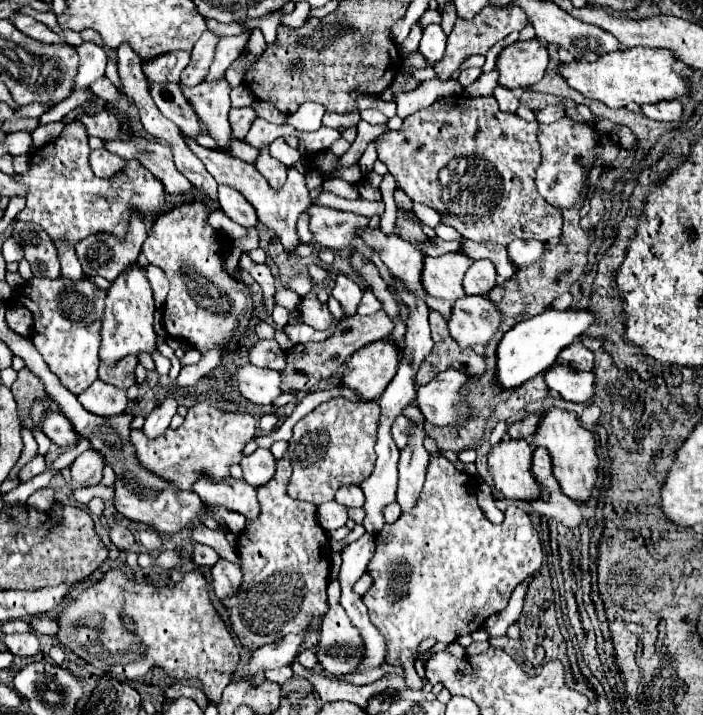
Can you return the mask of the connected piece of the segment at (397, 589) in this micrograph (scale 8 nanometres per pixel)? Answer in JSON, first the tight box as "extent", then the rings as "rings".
{"extent":[363,437,543,690],"rings":[[[426,437],[424,446],[430,452],[431,459],[423,492],[411,512],[401,514],[393,524],[385,524],[383,530],[375,536],[377,550],[367,566],[367,572],[373,576],[373,586],[363,596],[363,602],[369,608],[369,620],[387,640],[385,664],[399,666],[405,674],[405,684],[413,690],[423,686],[413,664],[415,652],[425,638],[433,638],[437,642],[453,642],[463,634],[479,630],[491,614],[507,608],[515,586],[527,576],[535,574],[543,562],[539,534],[525,510],[513,504],[504,512],[503,524],[491,524],[477,504],[477,486],[471,480],[473,476],[459,472],[439,452],[432,438]]]}

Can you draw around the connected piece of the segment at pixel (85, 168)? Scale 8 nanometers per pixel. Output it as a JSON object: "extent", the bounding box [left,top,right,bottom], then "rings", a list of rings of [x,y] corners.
{"extent":[17,120,167,244],"rings":[[[79,120],[69,122],[63,132],[49,144],[37,148],[29,158],[29,170],[19,176],[27,186],[27,206],[17,214],[25,222],[39,224],[53,242],[65,240],[77,244],[91,234],[113,234],[125,238],[129,220],[137,214],[145,224],[153,224],[167,206],[167,192],[139,160],[125,160],[125,166],[111,178],[99,178],[89,166],[89,136]]]}

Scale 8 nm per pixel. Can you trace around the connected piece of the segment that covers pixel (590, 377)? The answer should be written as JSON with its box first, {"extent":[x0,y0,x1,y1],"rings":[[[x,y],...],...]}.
{"extent":[545,368,595,404],"rings":[[[551,368],[545,374],[545,382],[551,390],[559,392],[561,398],[573,404],[589,404],[595,396],[595,374],[577,372],[573,368]]]}

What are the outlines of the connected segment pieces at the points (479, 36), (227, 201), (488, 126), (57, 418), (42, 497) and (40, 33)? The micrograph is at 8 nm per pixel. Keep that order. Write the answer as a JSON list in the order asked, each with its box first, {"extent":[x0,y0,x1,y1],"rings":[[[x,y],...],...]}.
[{"extent":[433,6,527,78],"rings":[[[485,6],[473,20],[459,20],[455,22],[453,26],[453,32],[449,34],[449,40],[447,40],[447,50],[445,50],[445,56],[433,66],[437,76],[439,78],[449,78],[459,66],[463,60],[467,60],[469,56],[475,56],[475,54],[487,54],[487,50],[499,42],[501,38],[505,38],[507,34],[511,34],[513,30],[523,30],[527,24],[527,16],[525,12],[521,12],[519,8],[505,8],[505,10],[495,10],[493,6]]]},{"extent":[219,186,257,228],"rings":[[[219,186],[219,204],[223,212],[243,228],[255,228],[257,226],[257,216],[253,206],[233,188],[229,186]]]},{"extent":[377,94,563,246],"rings":[[[465,94],[461,96],[447,96],[447,98],[439,98],[437,102],[433,102],[429,108],[423,108],[423,110],[417,110],[413,116],[405,118],[403,120],[403,126],[401,130],[397,132],[387,132],[383,136],[379,136],[377,140],[377,152],[379,152],[379,160],[385,162],[385,166],[389,168],[389,172],[393,174],[395,182],[397,182],[397,188],[401,188],[407,196],[411,196],[413,202],[421,202],[421,204],[427,204],[431,206],[435,212],[439,212],[443,216],[443,224],[447,226],[453,226],[463,238],[469,238],[469,240],[477,240],[477,242],[493,242],[493,244],[501,244],[501,246],[507,246],[509,242],[517,240],[517,238],[523,238],[523,240],[529,240],[529,238],[535,238],[535,240],[541,240],[541,242],[547,242],[549,238],[559,238],[561,234],[561,226],[563,226],[563,216],[561,216],[561,210],[547,204],[545,200],[541,200],[537,188],[535,188],[535,168],[541,160],[541,154],[539,154],[539,142],[537,142],[537,122],[527,122],[523,118],[519,118],[517,114],[511,114],[511,112],[501,112],[499,106],[497,106],[497,100],[493,96],[479,96],[479,98],[469,98]]]},{"extent":[43,414,77,446],"rings":[[[49,414],[43,422],[43,434],[47,434],[59,446],[73,446],[77,442],[77,432],[73,432],[73,424],[65,420],[61,414]]]},{"extent":[27,488,55,510],"rings":[[[41,488],[33,496],[29,496],[27,504],[33,506],[33,508],[37,508],[37,510],[49,510],[53,506],[53,502],[55,502],[53,496],[55,496],[53,488]]]},{"extent":[13,16,65,44],"rings":[[[15,16],[13,18],[13,24],[27,36],[35,38],[35,40],[41,40],[41,42],[49,42],[49,44],[63,44],[65,38],[61,38],[57,32],[53,32],[49,26],[37,22],[35,18],[31,16]]]}]

